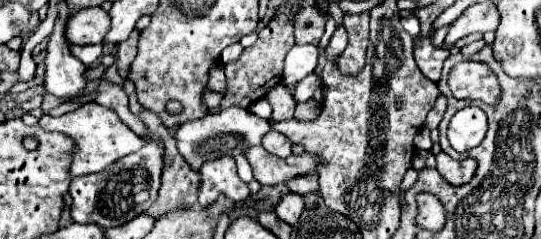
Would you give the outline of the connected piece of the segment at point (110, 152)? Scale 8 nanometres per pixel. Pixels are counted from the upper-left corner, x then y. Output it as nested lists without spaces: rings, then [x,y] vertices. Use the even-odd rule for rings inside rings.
[[[87,103],[71,113],[59,115],[59,117],[51,117],[51,115],[43,115],[39,119],[39,125],[45,131],[57,131],[63,133],[67,137],[73,139],[75,149],[73,149],[73,161],[69,167],[69,177],[81,177],[81,175],[89,175],[89,173],[99,173],[101,169],[109,167],[111,163],[119,161],[121,157],[137,151],[143,147],[143,139],[137,137],[111,109],[105,109],[97,103]]]

